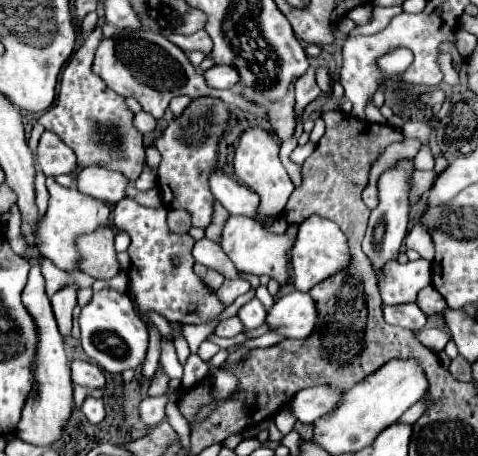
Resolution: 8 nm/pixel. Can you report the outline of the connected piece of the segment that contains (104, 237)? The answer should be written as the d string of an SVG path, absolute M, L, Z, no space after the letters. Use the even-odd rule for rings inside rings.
M111 227L97 229L97 231L91 233L91 235L79 237L77 245L79 245L79 251L81 251L81 255L83 255L83 259L81 259L81 271L93 275L95 279L111 279L111 277L115 277L115 275L119 273L121 265L119 265L119 261L117 261L117 251L115 251L115 247L113 247L113 231L111 231Z

